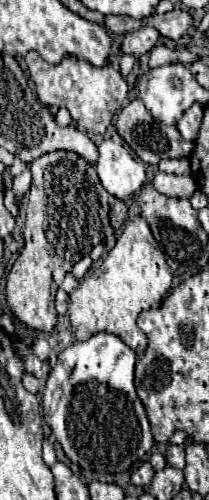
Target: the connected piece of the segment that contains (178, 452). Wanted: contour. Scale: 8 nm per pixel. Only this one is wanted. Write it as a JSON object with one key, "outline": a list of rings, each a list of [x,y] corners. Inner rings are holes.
{"outline":[[[169,445],[165,457],[167,457],[167,463],[171,467],[177,467],[177,469],[185,467],[185,449],[183,449],[183,445]]]}

